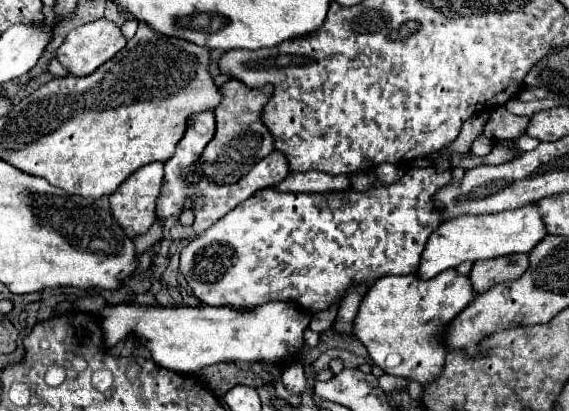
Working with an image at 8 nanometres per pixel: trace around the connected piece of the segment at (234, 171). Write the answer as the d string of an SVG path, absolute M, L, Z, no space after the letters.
M230 79L220 87L220 91L224 93L224 101L214 111L216 135L202 153L200 169L218 185L228 185L242 179L250 167L254 167L254 163L262 161L270 151L274 151L274 137L262 123L262 109L272 99L274 87L264 85L262 89L250 89L242 81Z

